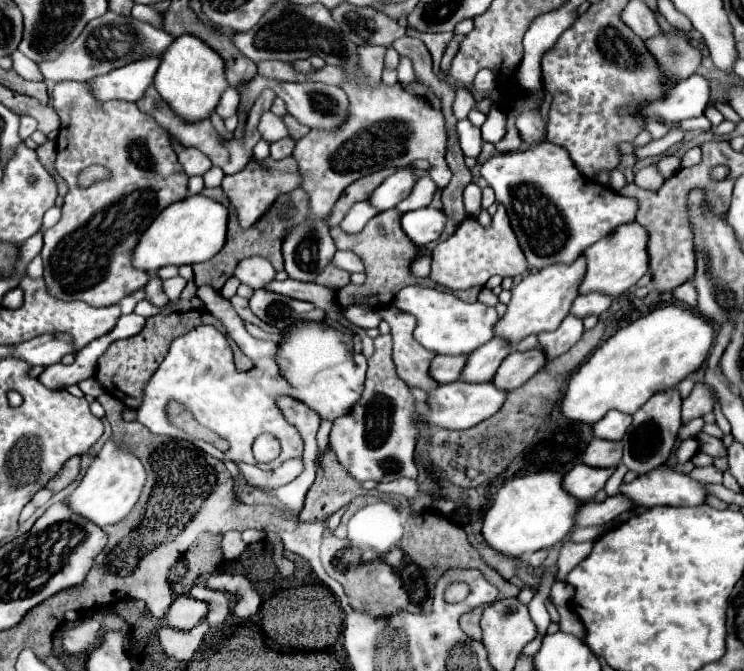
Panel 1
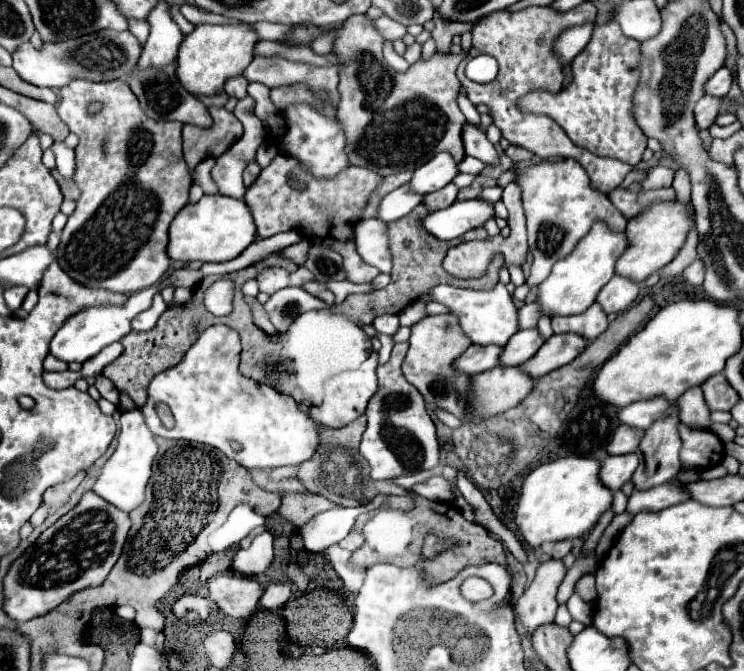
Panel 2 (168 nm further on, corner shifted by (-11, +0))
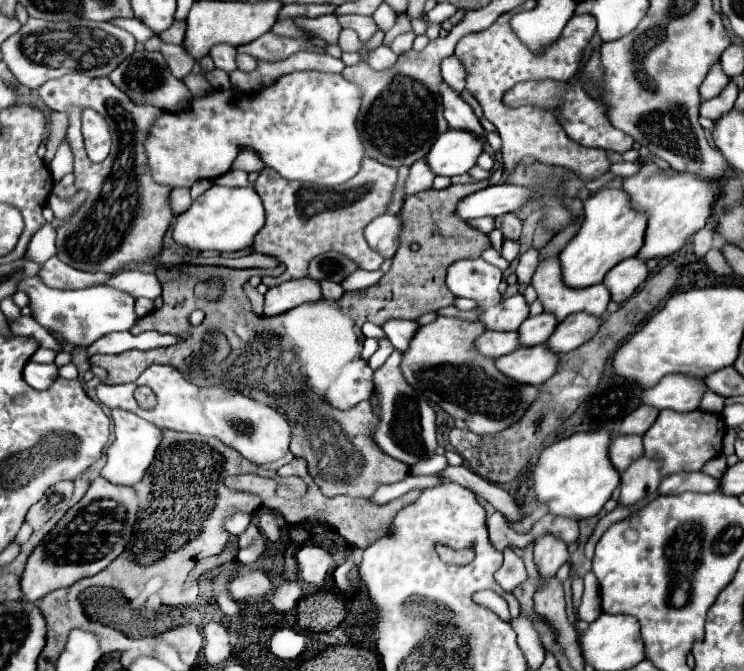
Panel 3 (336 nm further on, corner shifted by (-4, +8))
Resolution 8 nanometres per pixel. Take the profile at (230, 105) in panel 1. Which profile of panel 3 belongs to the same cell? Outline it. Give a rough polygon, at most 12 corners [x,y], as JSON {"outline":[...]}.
{"outline":[[214,46],[212,56],[216,68],[232,74],[236,66],[236,48]]}

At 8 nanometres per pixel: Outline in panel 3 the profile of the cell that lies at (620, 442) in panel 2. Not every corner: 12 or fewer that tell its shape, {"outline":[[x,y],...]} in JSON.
{"outline":[[638,406],[620,424],[620,436],[642,436],[658,410]]}

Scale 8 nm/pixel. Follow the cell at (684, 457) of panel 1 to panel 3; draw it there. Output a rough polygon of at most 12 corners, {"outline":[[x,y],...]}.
{"outline":[[662,410],[644,450],[662,476],[696,472],[722,452],[724,422]]}

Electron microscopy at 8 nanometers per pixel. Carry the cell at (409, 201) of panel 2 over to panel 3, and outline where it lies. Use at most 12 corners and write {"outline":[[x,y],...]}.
{"outline":[[424,158],[410,166],[404,198],[428,190],[434,174]]}

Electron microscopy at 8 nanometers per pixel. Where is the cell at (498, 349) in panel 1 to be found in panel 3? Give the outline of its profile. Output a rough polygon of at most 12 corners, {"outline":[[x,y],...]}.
{"outline":[[550,314],[526,318],[518,328],[520,346],[544,344],[556,328]]}

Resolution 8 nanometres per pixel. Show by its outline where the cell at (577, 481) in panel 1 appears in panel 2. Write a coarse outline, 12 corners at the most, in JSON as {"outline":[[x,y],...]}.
{"outline":[[637,454],[607,456],[601,480],[619,490],[637,470]]}

